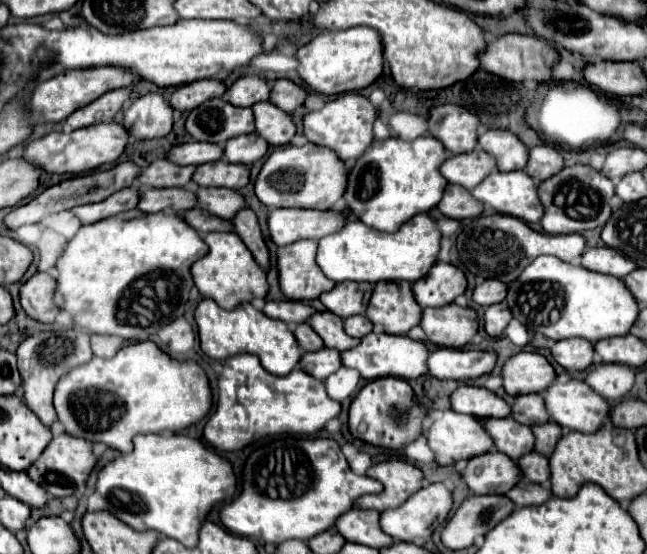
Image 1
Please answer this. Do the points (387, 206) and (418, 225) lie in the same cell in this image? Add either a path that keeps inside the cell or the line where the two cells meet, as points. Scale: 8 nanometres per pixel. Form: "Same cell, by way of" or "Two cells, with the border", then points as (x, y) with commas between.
Two cells, with the border (356, 219), (359, 219), (363, 224), (371, 228), (375, 228), (375, 230), (393, 233), (398, 232), (401, 226), (406, 224), (413, 216), (431, 213)

